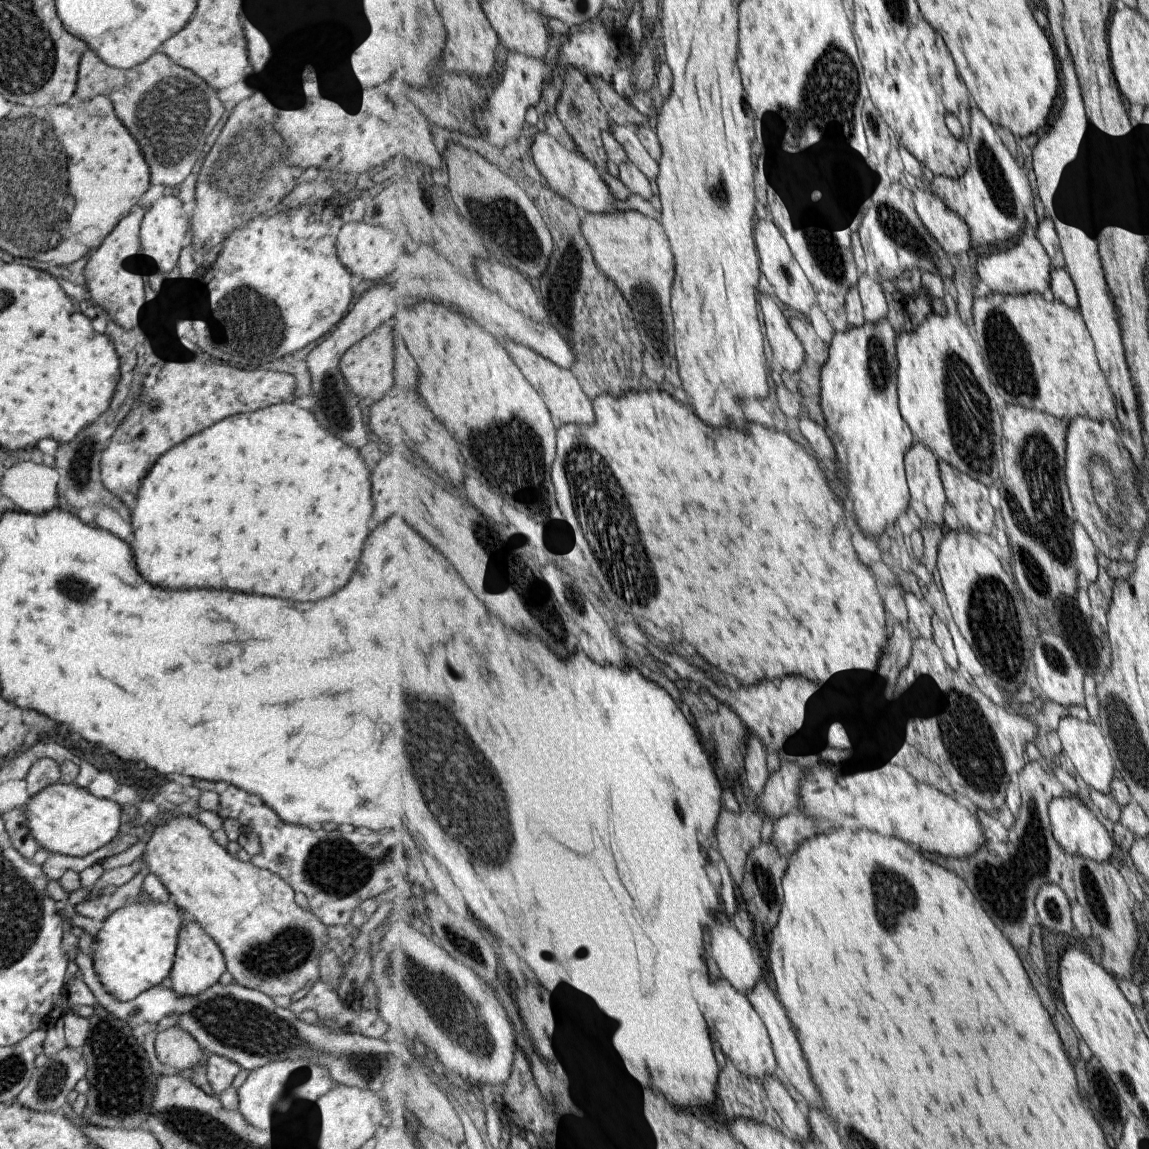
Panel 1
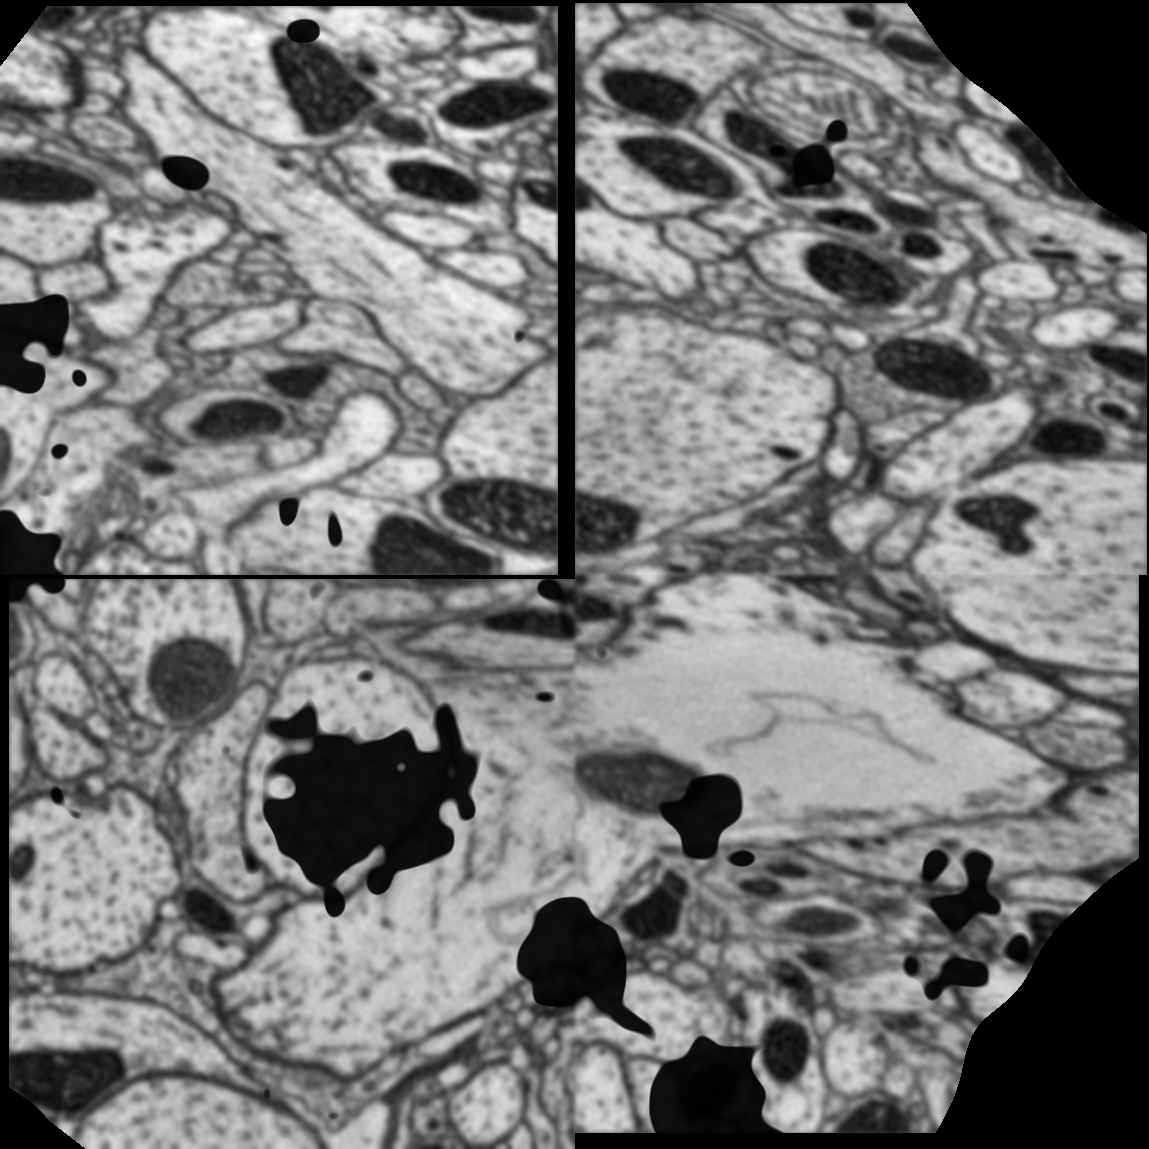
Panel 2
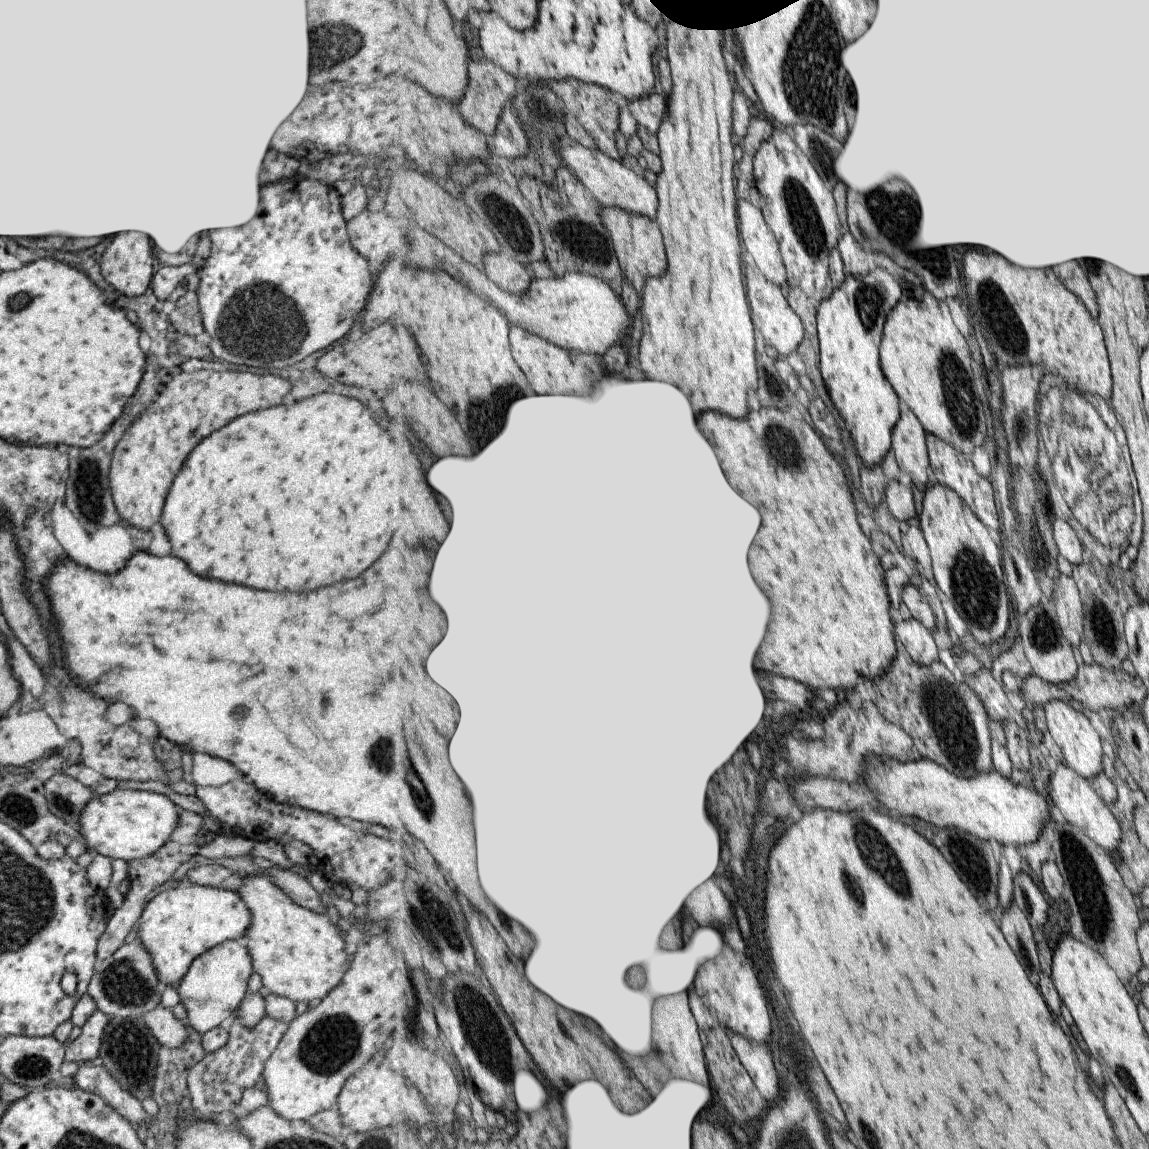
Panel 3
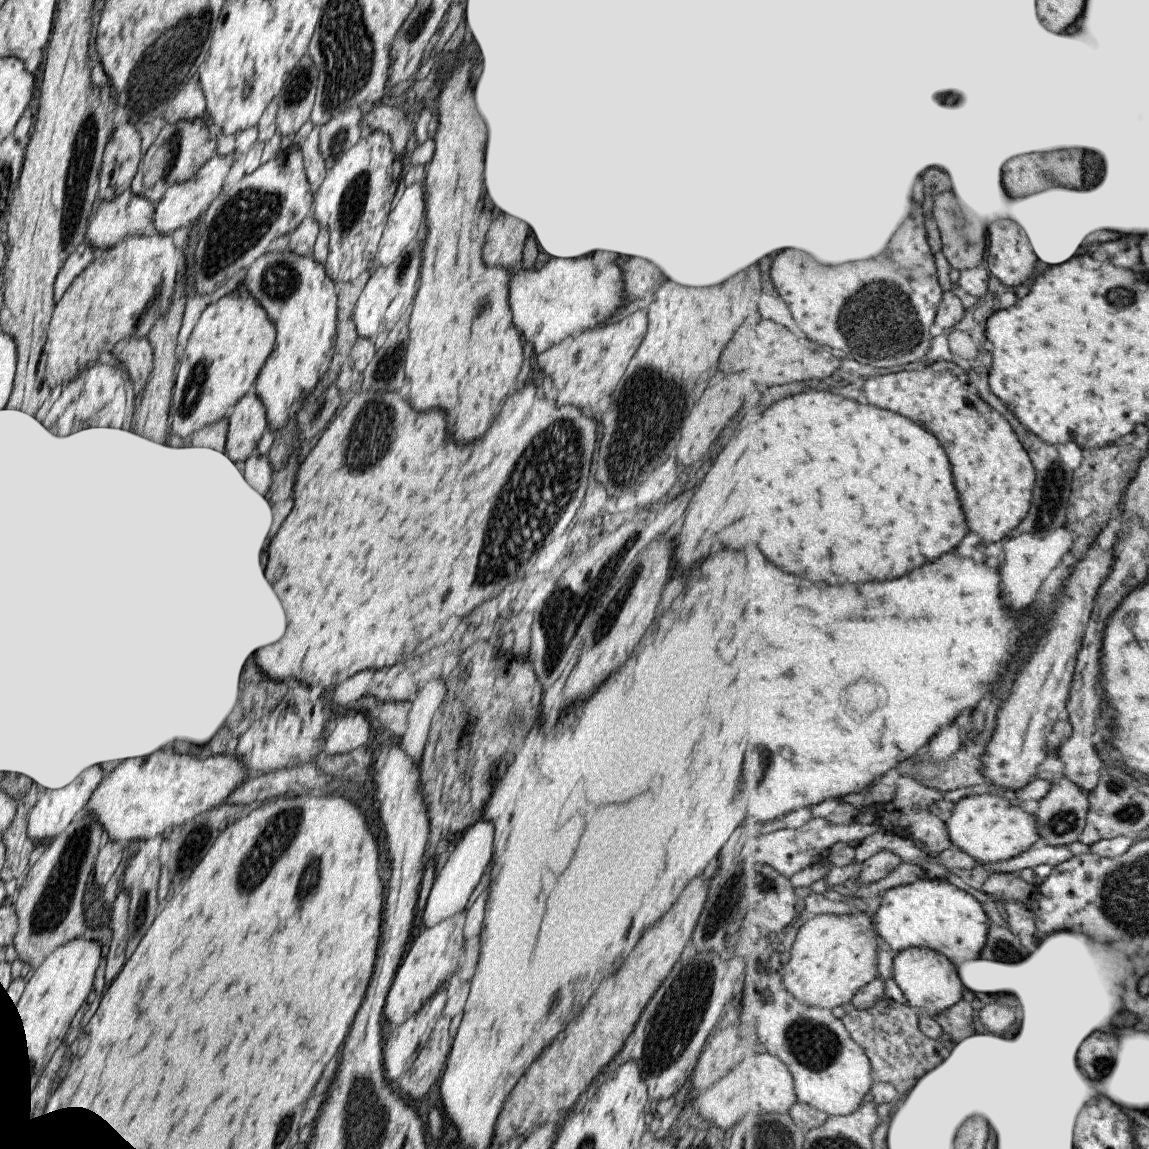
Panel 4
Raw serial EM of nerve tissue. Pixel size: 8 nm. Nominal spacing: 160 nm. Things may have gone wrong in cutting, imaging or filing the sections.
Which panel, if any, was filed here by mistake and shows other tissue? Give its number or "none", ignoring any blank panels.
none

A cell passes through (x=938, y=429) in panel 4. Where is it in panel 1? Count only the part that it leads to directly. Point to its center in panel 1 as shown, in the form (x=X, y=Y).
(x=187, y=397)

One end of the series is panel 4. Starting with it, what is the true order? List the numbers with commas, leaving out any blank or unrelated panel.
4, 3, 2, 1

